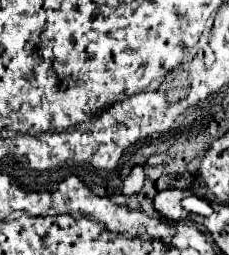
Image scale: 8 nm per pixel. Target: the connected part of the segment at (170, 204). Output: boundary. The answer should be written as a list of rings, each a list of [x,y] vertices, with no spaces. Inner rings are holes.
[[[161,190],[153,200],[155,210],[167,220],[181,220],[185,216],[185,212],[183,212],[183,208],[179,204],[181,198],[183,198],[181,190]]]

